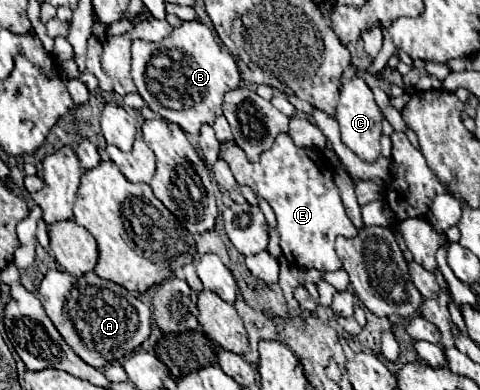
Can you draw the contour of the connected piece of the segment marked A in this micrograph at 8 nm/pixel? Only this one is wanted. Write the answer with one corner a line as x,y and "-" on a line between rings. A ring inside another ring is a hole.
52,269
46,273
36,295
62,337
64,323
66,331
68,323
72,323
78,335
76,347
72,349
82,361
86,361
92,367
104,367
112,361
122,359
124,355
140,347
150,335
150,309
124,287
100,279
96,277
96,273
88,273
78,279
66,271

